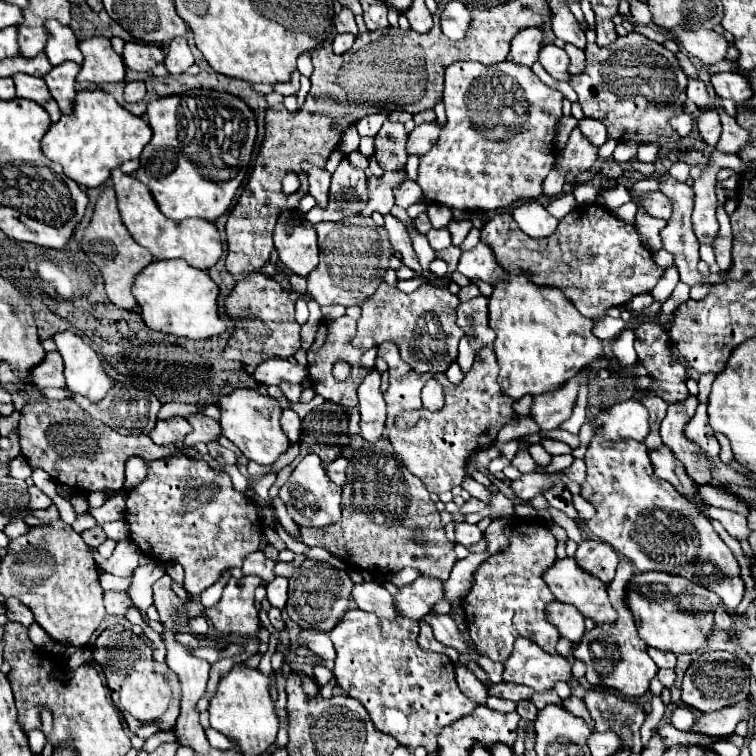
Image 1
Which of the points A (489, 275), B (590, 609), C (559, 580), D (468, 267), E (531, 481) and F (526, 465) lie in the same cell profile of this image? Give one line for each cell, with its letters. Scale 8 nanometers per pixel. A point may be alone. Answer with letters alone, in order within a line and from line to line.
A D
B C
E
F

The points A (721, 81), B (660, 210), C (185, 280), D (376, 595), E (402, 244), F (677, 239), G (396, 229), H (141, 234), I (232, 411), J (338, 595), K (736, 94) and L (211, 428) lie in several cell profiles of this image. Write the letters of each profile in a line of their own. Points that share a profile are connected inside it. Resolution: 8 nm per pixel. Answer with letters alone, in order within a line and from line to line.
A K
B
C
D
E G
F
H
I
J
L

